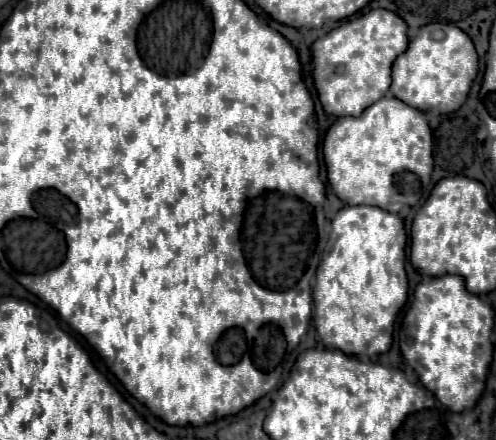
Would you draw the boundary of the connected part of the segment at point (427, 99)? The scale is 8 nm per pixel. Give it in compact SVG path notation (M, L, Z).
M427 24L419 36L409 42L407 52L397 56L393 64L391 94L417 110L437 110L441 114L455 112L469 94L471 82L479 72L479 58L471 38L451 24Z

